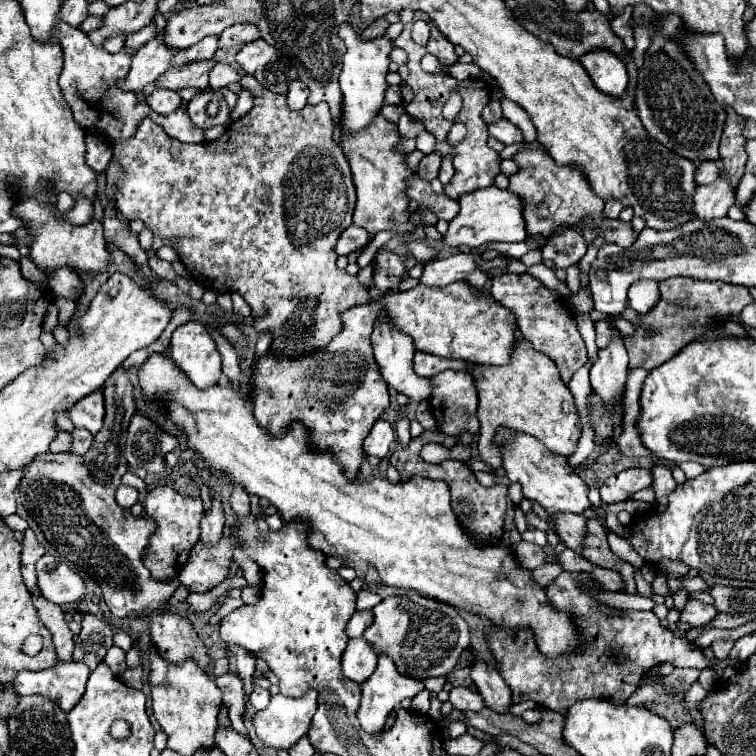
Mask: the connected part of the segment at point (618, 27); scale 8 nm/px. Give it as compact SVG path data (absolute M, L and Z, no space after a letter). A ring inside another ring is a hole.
M626 6L623 14L614 17L610 22L611 29L623 41L625 47L629 51L633 51L635 48L634 32L628 24L632 14L633 7Z

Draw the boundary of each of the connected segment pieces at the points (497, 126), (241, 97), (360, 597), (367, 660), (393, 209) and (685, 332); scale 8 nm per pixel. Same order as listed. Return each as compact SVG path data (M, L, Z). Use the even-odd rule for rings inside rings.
M501 118L499 122L493 122L493 124L489 124L487 128L489 128L489 134L491 134L493 138L501 140L503 144L519 142L519 134L521 134L521 130L519 130L515 124L511 124L507 118ZM511 134L517 134L517 136L515 136L517 140L513 140L513 138L511 138ZM507 140L509 140L509 142L507 142Z
M242 89L238 94L237 94L237 103L233 111L231 112L231 117L233 118L233 121L237 121L247 112L251 110L254 104L254 98L252 94L246 90Z
M359 590L357 592L357 610L367 610L367 608L373 608L381 602L381 598L369 590Z
M353 638L347 642L341 666L347 678L361 684L373 674L377 666L377 652L373 646L369 646L365 638Z
M377 116L373 126L361 130L357 138L349 138L349 142L341 142L343 154L349 160L353 182L357 188L357 206L353 214L353 224L365 228L367 232L395 230L399 234L411 232L415 226L409 224L407 214L407 196L405 196L405 180L411 176L411 170L403 164L403 154L393 152L395 144L401 140L397 126L387 122L383 116Z
M683 276L661 282L659 292L659 302L647 314L639 314L639 324L635 324L635 332L631 336L619 334L629 352L631 370L653 370L663 362L671 360L675 354L679 354L681 348L685 348L693 340L707 340L713 332L719 334L719 324L741 314L741 310L755 300L751 292L745 290L745 286L729 286L725 282L703 282Z

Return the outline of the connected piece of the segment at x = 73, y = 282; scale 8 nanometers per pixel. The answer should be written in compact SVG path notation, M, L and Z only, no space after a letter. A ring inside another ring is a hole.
M69 268L57 270L49 278L49 286L51 286L51 290L55 290L55 296L69 298L69 300L77 300L81 296L81 292L83 292L83 284L79 282L77 272L73 272Z

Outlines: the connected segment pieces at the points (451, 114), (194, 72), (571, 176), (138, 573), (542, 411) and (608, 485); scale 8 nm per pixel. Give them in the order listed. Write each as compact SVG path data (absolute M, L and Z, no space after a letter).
M452 92L449 100L443 106L443 117L450 121L455 121L462 107L462 98L457 92Z
M193 62L193 66L185 66L185 68L173 68L167 70L165 74L161 74L155 80L157 88L165 88L165 90L183 90L183 88L199 88L205 90L209 88L209 72L217 62Z
M521 148L513 156L513 160L517 162L519 172L509 176L507 190L511 194L519 196L523 202L523 218L525 218L527 234L549 236L549 234L553 234L553 230L557 226L575 226L585 216L593 216L593 229L603 229L600 236L606 242L615 242L617 246L631 246L635 242L637 234L633 232L633 228L629 224L603 218L605 202L593 192L583 168L557 166L555 160L545 150L537 150L537 148Z
M115 370L105 382L105 420L103 428L93 438L91 448L83 456L45 452L35 458L25 470L17 488L19 502L37 522L45 538L55 546L61 558L79 572L89 574L103 590L103 598L115 618L125 618L131 612L149 614L153 644L161 658L171 664L195 660L205 672L211 668L211 656L203 640L193 630L191 622L179 614L163 610L163 604L177 590L179 582L153 582L151 574L141 562L141 550L147 546L153 524L143 514L135 518L129 510L115 504L115 490L121 476L127 472L123 456L129 422L135 414L133 386L125 370Z
M523 338L517 342L517 350L509 366L481 366L473 368L473 378L479 392L479 422L481 432L477 440L479 456L491 468L501 466L503 448L495 444L495 434L499 426L509 428L511 432L525 432L539 438L549 450L561 456L571 456L577 450L581 438L579 416L575 408L575 398L567 384L561 380L555 362L549 356L543 356L533 350Z
M631 468L631 470L625 470L625 472L609 476L603 482L603 486L599 488L599 492L601 492L601 500L605 504L615 504L615 502L629 500L633 492L649 488L651 484L653 484L651 470Z

